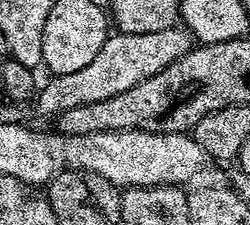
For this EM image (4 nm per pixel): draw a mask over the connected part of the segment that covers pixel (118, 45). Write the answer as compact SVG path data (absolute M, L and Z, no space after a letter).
M179 26L156 33L109 34L98 57L94 57L94 61L90 61L86 69L78 69L75 73L52 75L49 83L39 88L34 106L36 105L42 114L55 117L66 109L78 109L78 105L94 105L94 101L106 101L106 97L126 93L126 89L134 89L134 85L166 69L167 65L180 60L193 46L192 35Z

